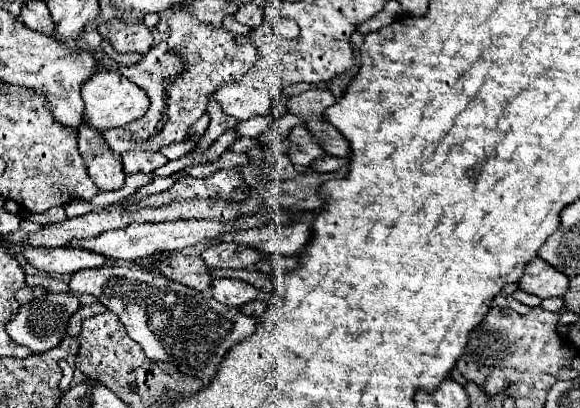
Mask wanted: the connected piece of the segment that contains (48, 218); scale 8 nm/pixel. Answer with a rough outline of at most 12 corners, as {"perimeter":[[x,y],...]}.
{"perimeter":[[63,207],[47,209],[45,213],[29,213],[25,219],[47,225],[67,219]]}

